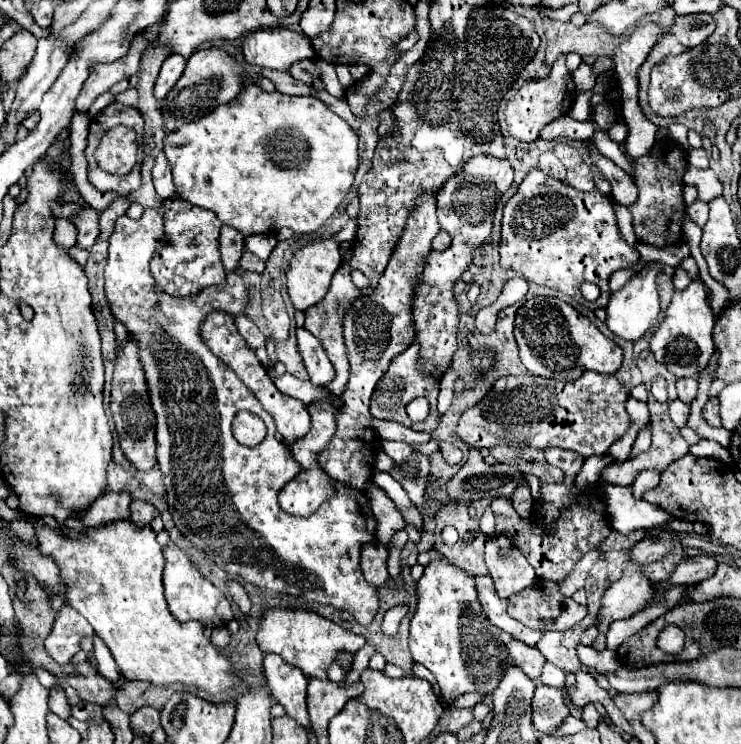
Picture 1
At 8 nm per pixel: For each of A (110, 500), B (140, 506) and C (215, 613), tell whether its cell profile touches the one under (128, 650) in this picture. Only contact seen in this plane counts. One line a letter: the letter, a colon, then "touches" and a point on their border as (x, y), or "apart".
A: touches (107, 522)
B: touches (138, 524)
C: touches (166, 599)

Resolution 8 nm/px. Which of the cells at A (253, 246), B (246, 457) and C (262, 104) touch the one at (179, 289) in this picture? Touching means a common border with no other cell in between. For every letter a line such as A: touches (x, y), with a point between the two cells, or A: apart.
A: apart
B: touches (160, 287)
C: touches (200, 207)

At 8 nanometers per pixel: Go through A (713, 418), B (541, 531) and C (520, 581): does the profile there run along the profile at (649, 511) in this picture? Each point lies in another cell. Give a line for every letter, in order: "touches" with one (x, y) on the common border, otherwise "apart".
A: apart
B: touches (604, 505)
C: apart

